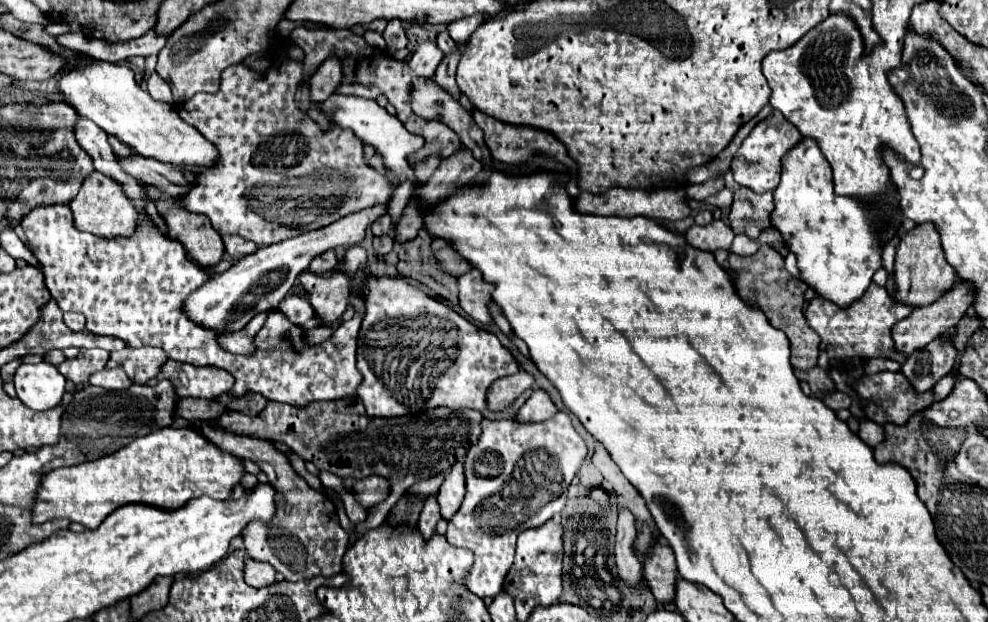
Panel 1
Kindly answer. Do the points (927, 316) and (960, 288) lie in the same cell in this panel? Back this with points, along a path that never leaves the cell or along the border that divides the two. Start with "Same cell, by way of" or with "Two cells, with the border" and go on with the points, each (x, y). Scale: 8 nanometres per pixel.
Same cell, by way of (948, 305)

